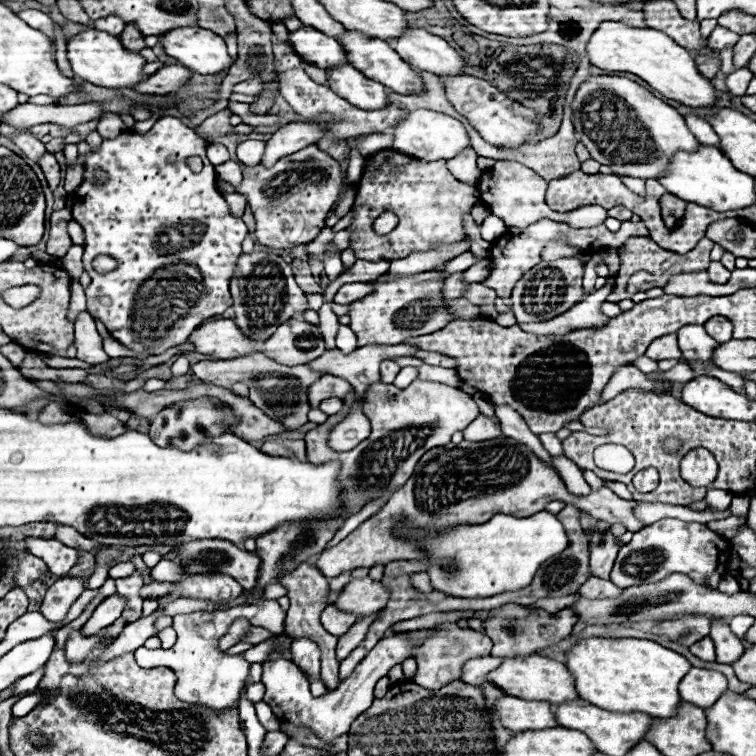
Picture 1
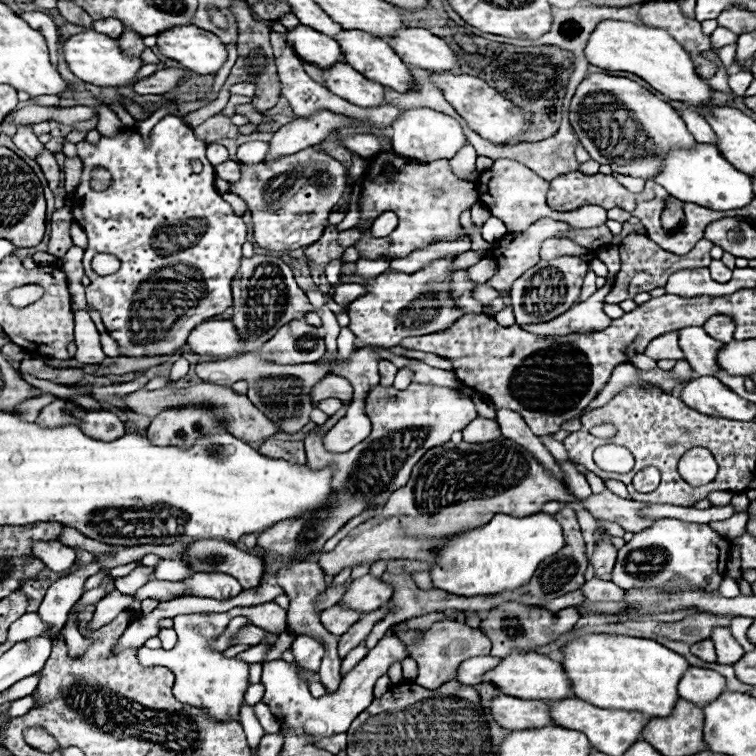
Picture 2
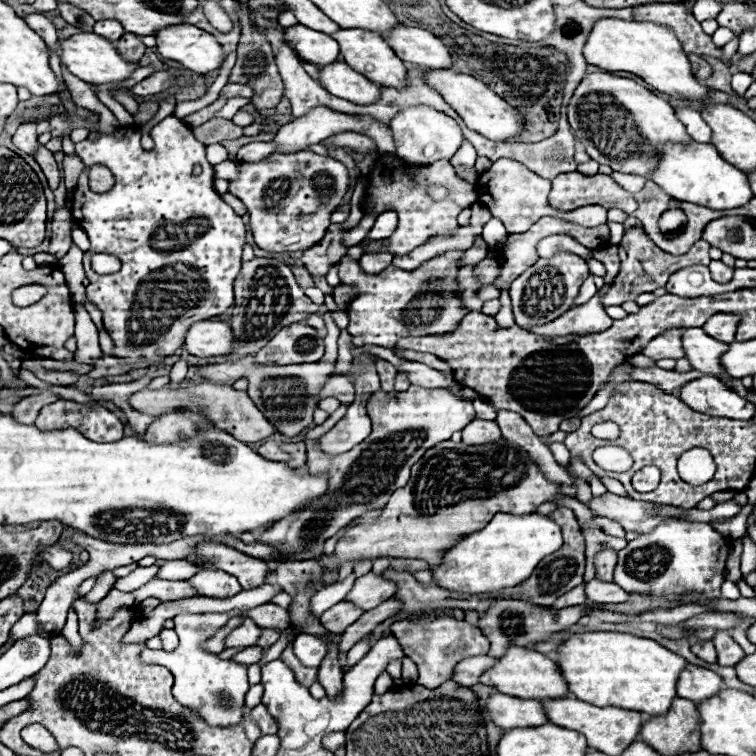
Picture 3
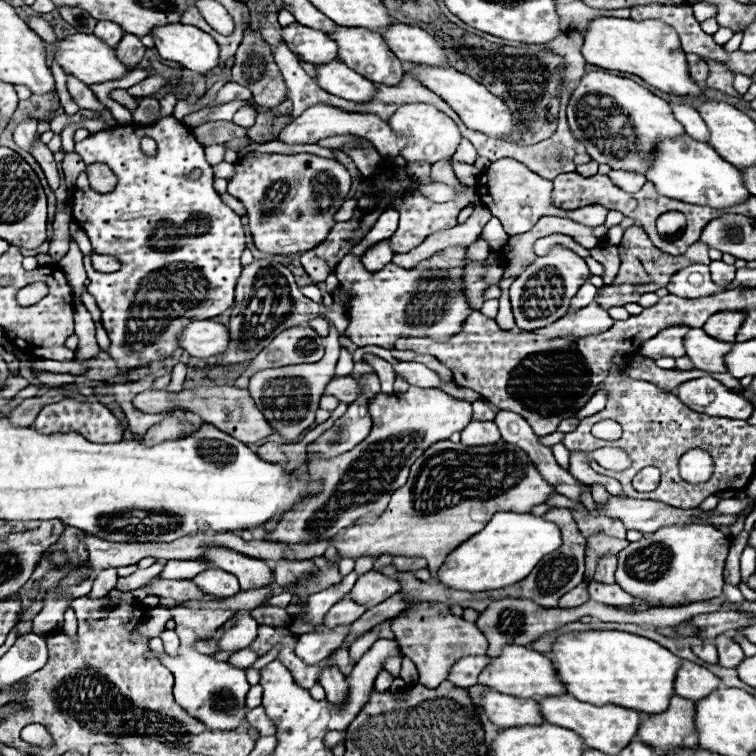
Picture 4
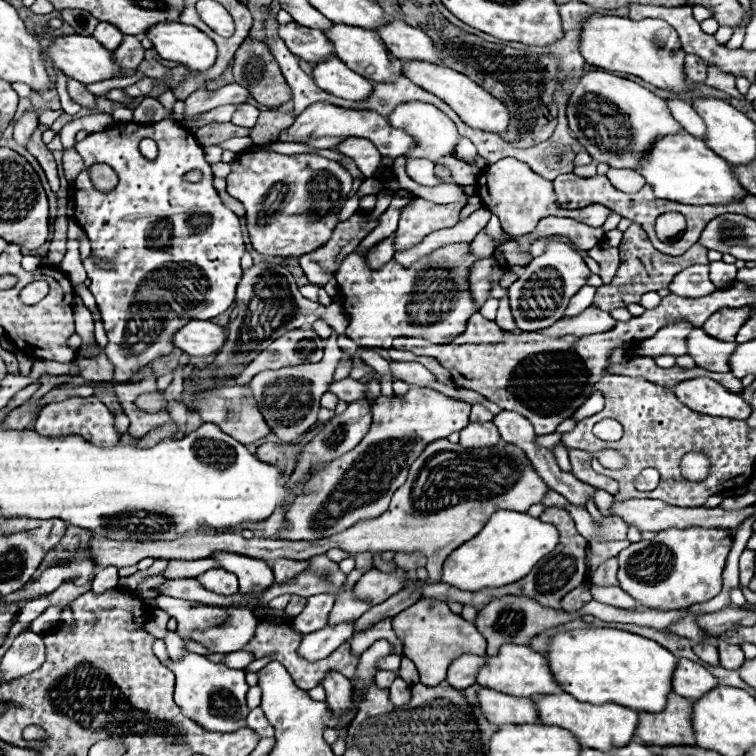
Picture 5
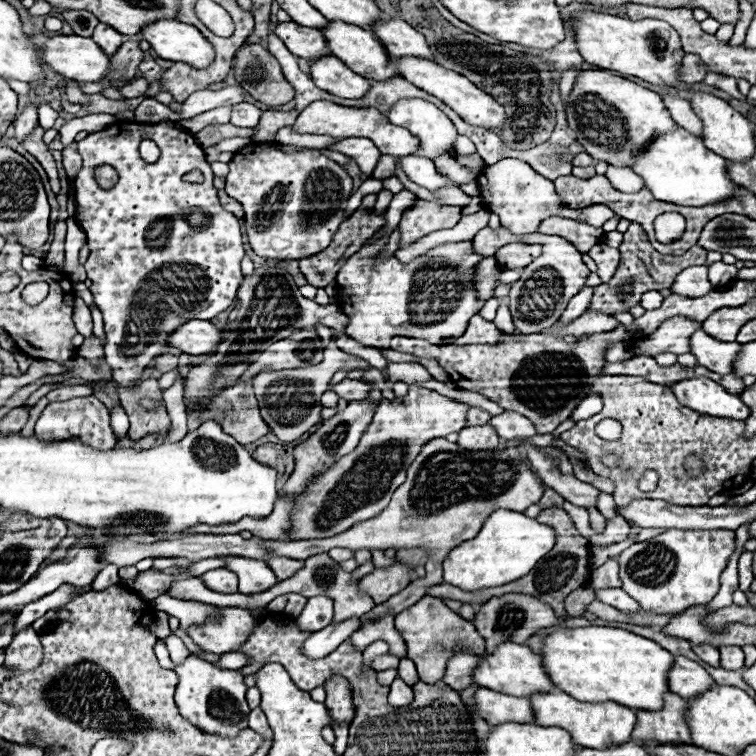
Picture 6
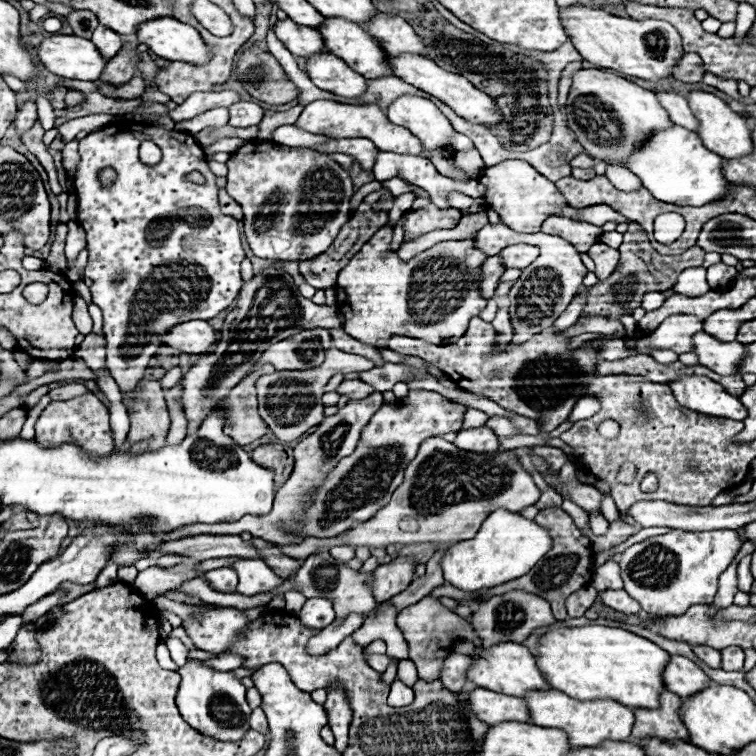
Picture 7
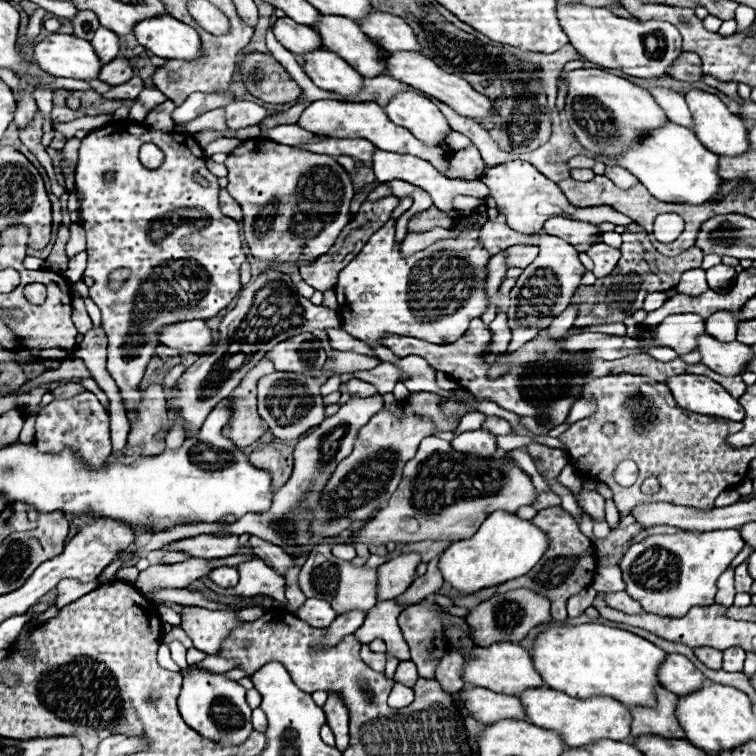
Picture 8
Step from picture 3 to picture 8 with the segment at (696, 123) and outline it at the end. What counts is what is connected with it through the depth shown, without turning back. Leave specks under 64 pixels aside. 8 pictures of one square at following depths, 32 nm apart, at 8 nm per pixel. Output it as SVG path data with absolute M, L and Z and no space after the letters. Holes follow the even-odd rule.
M648 86L646 90L654 96L658 106L666 112L670 122L676 122L680 126L692 128L692 114L690 114L688 104L686 104L682 94L670 90L670 88L664 88L664 86Z

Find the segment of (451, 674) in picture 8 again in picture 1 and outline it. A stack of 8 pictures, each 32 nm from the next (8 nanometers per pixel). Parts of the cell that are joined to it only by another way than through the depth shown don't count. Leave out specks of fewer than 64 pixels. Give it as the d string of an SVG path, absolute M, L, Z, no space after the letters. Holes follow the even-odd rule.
M480 656L480 658L472 658L472 660L464 662L460 680L466 682L466 684L480 686L480 684L484 682L484 674L488 674L490 670L494 670L496 666L500 666L500 662L502 662L502 658L496 658L496 656Z

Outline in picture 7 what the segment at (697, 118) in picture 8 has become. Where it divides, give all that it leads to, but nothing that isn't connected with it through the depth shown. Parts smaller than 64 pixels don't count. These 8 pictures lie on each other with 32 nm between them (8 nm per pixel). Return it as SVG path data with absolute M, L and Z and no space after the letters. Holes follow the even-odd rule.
M692 90L688 94L688 104L692 114L698 118L698 136L704 142L704 146L722 158L742 158L750 154L752 142L750 142L750 126L744 116L732 112L724 100L720 100L714 94L702 92L702 90Z

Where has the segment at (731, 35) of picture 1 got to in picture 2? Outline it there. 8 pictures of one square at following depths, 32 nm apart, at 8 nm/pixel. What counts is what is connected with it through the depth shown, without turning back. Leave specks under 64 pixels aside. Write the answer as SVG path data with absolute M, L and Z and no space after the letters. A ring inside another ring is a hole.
M718 26L712 34L712 46L716 46L716 48L722 48L722 46L736 42L736 40L738 40L738 34L734 34L734 32L730 32L728 28L722 28L722 26Z

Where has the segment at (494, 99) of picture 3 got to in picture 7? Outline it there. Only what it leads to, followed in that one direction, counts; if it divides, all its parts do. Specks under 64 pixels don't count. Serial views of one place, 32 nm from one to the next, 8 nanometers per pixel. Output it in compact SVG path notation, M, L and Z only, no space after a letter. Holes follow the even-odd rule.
M398 54L394 58L388 58L388 62L390 62L392 74L396 78L420 88L422 92L428 92L428 94L436 96L440 102L448 104L458 116L468 118L470 122L476 122L476 124L484 124L484 126L494 126L494 124L498 124L502 120L502 112L500 112L500 108L496 106L496 102L490 96L476 90L466 78L442 70L434 60L424 58L420 54Z

